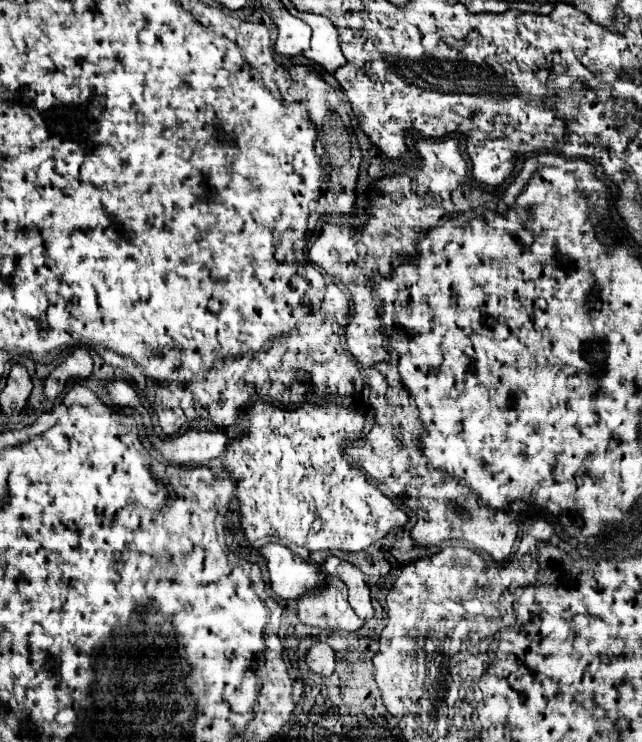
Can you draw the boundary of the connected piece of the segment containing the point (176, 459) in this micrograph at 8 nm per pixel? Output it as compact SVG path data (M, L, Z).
M188 430L180 438L166 438L158 440L158 452L170 464L206 464L212 458L222 456L226 448L226 434L224 432L200 432Z

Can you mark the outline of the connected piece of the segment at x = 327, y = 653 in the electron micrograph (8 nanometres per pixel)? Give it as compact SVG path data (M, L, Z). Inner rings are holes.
M318 641L305 656L305 663L316 674L330 676L334 672L334 651L327 642Z

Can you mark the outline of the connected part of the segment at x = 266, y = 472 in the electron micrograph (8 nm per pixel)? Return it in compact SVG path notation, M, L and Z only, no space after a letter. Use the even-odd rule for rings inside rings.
M256 402L248 410L250 424L242 428L242 436L228 442L224 452L224 468L236 484L240 522L246 540L272 540L280 544L296 544L308 550L344 550L362 552L392 528L408 522L408 514L386 498L364 476L352 468L342 456L346 442L362 438L364 412L338 404L302 404L298 408L276 408L268 402Z

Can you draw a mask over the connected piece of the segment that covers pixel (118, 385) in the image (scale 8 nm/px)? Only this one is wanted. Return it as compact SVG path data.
M108 380L104 384L104 388L116 404L120 404L120 406L140 406L138 394L124 380Z

